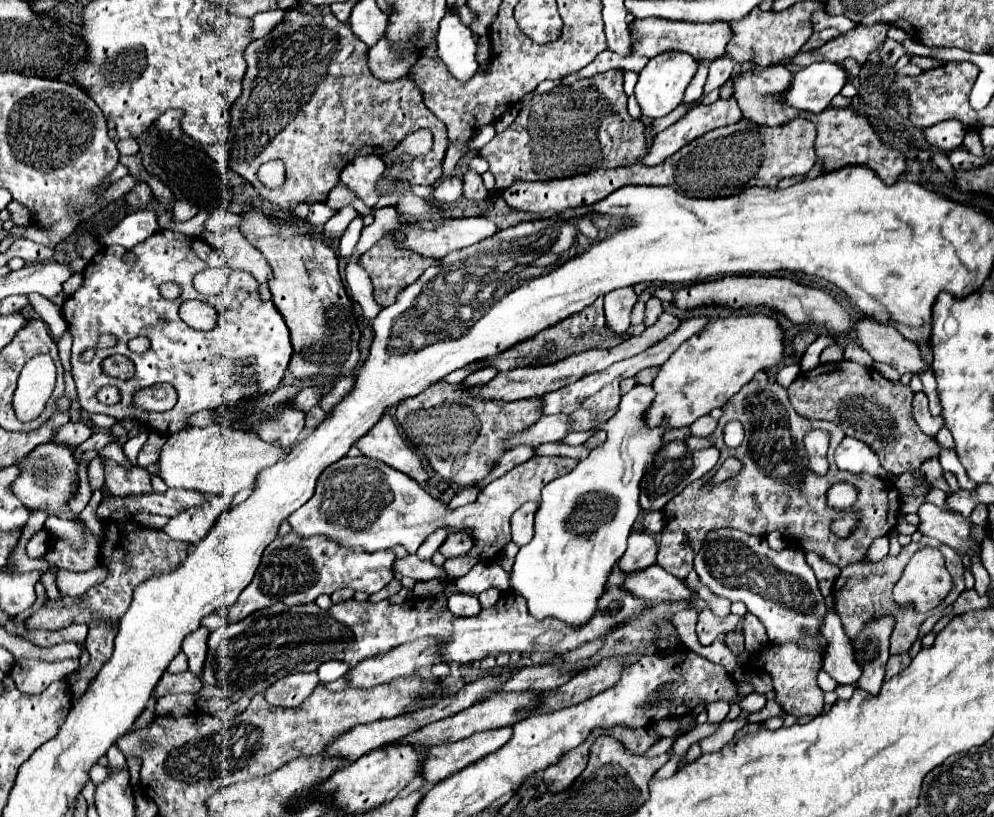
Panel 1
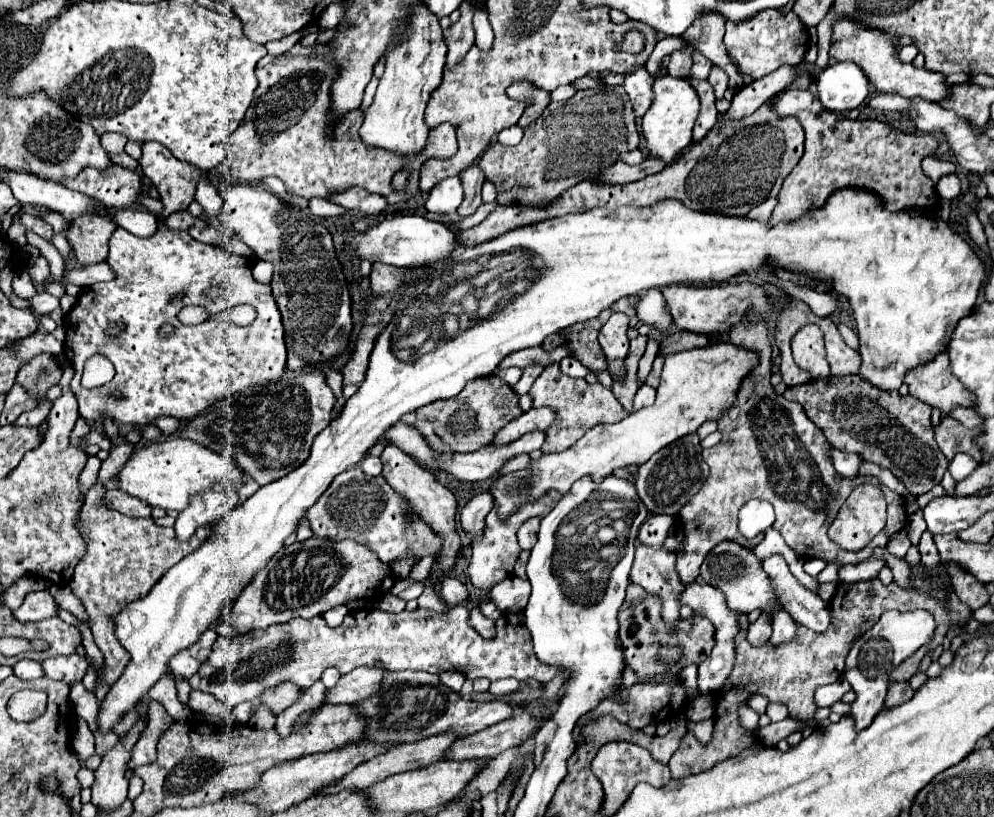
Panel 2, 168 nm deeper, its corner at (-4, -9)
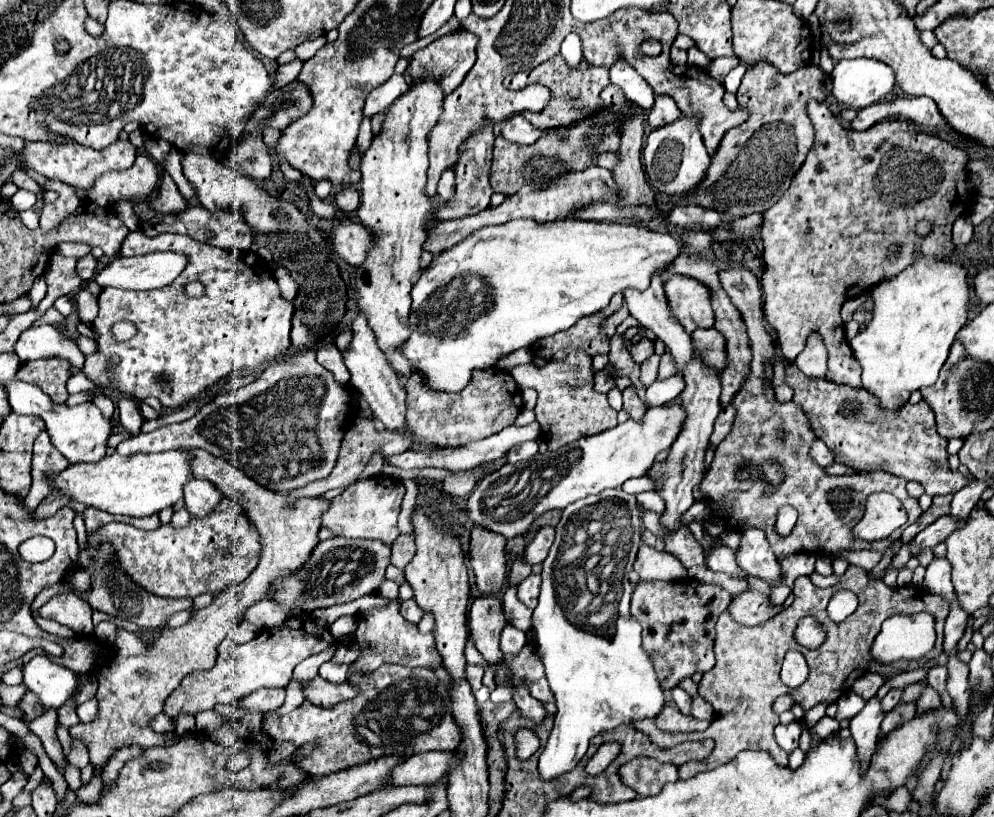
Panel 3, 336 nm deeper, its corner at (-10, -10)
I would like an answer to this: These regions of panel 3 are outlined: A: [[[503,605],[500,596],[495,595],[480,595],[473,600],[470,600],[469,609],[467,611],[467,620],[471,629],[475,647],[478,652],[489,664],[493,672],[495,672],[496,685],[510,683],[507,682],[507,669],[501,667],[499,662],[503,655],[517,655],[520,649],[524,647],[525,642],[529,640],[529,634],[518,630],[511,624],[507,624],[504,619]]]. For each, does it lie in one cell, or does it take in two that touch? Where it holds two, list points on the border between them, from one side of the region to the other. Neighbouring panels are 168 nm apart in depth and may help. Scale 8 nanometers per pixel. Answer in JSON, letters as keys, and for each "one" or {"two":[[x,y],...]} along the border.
{"A":{"two":[[506,623],[499,634],[498,640],[498,647],[504,653]]}}

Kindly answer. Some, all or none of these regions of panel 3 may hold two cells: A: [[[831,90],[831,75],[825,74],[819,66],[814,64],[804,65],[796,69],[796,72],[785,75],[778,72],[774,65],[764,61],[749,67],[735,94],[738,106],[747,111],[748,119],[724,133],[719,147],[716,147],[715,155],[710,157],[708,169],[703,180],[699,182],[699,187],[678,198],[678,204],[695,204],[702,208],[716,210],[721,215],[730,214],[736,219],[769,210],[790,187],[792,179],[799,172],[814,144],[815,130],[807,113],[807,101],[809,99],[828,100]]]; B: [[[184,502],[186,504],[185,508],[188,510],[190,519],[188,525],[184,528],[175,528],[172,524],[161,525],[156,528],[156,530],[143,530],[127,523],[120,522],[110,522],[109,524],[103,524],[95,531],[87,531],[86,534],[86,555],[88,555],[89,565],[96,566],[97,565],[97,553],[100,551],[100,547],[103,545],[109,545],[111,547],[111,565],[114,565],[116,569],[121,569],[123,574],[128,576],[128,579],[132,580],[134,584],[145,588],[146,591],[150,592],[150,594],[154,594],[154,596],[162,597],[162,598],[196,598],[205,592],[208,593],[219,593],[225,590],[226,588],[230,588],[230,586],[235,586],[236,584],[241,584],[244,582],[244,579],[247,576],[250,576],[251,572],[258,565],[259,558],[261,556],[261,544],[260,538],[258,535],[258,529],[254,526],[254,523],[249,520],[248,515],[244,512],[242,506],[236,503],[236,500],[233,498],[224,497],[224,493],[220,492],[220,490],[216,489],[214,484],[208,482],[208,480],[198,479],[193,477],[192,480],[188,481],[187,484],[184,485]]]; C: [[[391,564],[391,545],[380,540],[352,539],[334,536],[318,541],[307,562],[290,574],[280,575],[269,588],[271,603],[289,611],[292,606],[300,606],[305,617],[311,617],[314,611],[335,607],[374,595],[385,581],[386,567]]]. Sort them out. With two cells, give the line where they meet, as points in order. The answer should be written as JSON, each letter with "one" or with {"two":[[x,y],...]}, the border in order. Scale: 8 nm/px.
{"A":"one","B":{"two":[[224,497],[215,509],[205,517],[192,517]]},"C":"one"}

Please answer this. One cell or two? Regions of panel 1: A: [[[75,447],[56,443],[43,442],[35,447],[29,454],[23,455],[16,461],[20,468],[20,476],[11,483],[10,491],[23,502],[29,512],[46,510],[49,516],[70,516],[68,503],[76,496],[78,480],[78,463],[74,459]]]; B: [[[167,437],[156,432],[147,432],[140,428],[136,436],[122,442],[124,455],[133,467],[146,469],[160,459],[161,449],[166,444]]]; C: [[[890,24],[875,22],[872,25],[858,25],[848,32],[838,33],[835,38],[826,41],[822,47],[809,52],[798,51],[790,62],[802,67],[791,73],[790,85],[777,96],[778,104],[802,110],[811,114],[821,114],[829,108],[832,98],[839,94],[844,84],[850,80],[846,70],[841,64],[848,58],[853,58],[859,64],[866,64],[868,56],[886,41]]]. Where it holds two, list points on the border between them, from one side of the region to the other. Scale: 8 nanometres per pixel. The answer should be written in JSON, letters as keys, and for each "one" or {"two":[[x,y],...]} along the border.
{"A":"one","B":{"two":[[148,432],[147,438],[135,457],[137,466]]},"C":{"two":[[840,64],[829,61],[815,61],[802,67]]}}

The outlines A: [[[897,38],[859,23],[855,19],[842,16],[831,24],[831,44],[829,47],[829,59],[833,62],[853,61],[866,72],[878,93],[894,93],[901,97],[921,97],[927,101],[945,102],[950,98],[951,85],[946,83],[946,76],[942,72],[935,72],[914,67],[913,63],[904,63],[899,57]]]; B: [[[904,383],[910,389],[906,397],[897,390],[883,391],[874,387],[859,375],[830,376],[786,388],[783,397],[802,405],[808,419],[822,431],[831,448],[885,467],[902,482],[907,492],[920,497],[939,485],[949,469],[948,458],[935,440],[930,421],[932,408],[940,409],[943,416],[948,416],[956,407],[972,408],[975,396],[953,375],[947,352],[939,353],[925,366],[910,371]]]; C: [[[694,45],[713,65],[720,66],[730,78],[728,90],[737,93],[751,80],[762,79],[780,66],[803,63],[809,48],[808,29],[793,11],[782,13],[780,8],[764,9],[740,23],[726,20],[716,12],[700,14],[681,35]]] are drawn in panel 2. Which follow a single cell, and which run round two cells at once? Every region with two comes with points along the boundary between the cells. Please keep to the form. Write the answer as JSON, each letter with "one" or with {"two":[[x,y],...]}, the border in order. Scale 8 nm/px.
{"A":"one","B":{"two":[[909,394],[921,400],[932,407]]},"C":{"two":[[727,20],[724,24],[722,40],[728,56],[746,79]]}}

